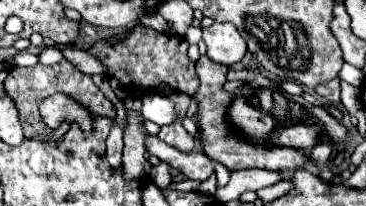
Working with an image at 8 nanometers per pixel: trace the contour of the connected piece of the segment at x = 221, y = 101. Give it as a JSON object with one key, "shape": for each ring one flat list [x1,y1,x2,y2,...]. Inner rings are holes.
{"shape":[[202,55,196,61,196,73,200,77,200,87,194,93,194,99,198,103,198,111,196,111,194,119,198,125,196,139,202,143,204,155,222,163,228,171,240,171,240,169,252,169,252,167,260,167,260,169,268,169,268,171,294,171,294,169,306,165,310,161,310,153,302,153,302,149,266,149,262,145,252,145,248,141,240,143,242,137,236,137,236,141,234,141,234,133,230,133,230,121,226,121,226,109,228,109,230,101,234,101,236,93,224,91,226,71,228,71,226,65,218,65,218,63,210,61,208,55]]}

